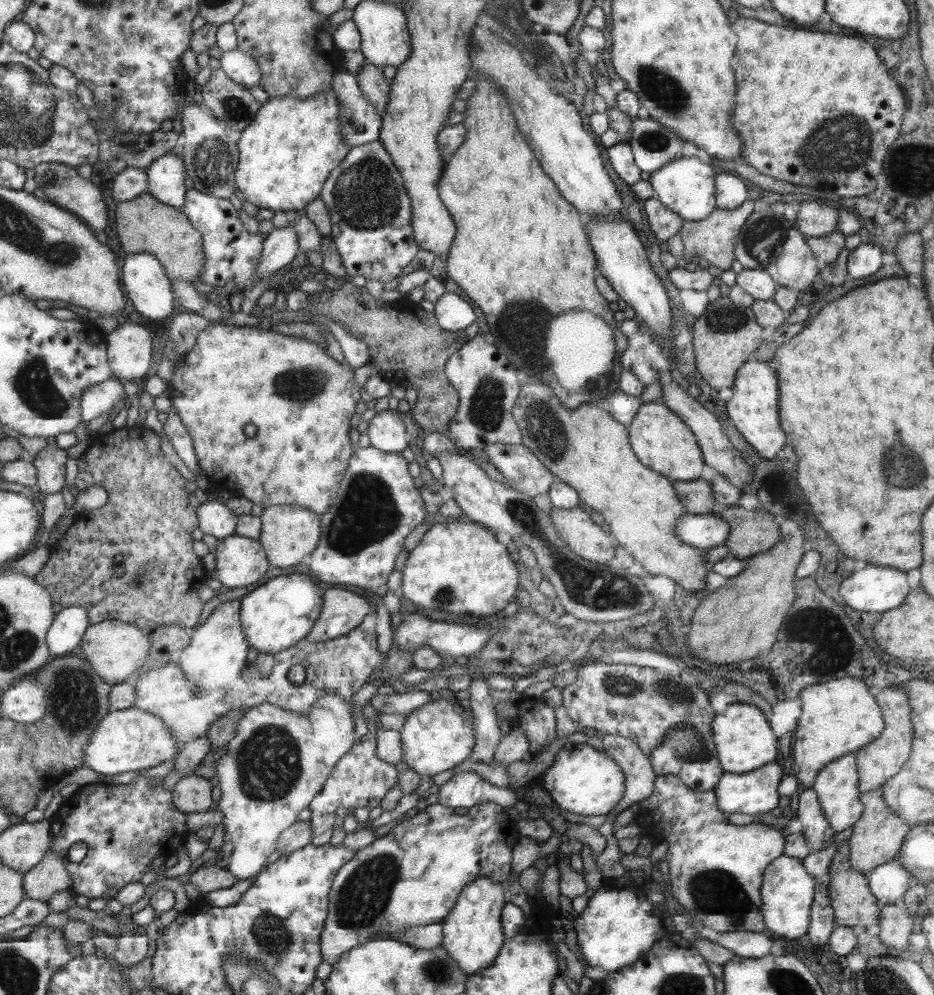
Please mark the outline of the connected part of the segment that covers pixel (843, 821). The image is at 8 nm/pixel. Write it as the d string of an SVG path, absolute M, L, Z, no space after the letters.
M855 752L844 754L827 766L822 766L814 780L812 790L818 796L823 814L826 815L827 822L830 823L835 834L853 826L854 822L861 818L862 811L865 809L859 800L861 792L858 791L858 766Z

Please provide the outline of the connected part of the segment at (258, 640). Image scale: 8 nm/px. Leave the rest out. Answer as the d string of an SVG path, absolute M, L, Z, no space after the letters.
M291 574L291 576L283 576L283 578L277 576L277 578L266 580L263 586L255 588L253 592L243 596L240 601L242 602L242 630L245 632L246 641L257 653L271 653L272 655L297 644L298 641L307 637L322 610L321 590L305 574Z

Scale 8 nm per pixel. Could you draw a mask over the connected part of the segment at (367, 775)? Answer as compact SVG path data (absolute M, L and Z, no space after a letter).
M365 733L361 739L356 738L353 748L349 750L337 762L334 771L327 778L322 791L314 798L308 806L311 811L311 844L312 846L322 846L329 843L333 831L333 818L339 809L347 813L348 808L366 808L371 810L380 806L383 796L389 788L397 781L397 770L391 764L383 762L376 755L376 735Z

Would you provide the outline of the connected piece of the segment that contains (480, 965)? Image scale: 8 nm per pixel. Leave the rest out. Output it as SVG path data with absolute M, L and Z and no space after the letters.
M479 877L462 889L450 911L442 923L442 946L458 962L459 968L471 976L478 970L486 969L498 956L503 941L502 909L506 905L505 886L489 877Z

